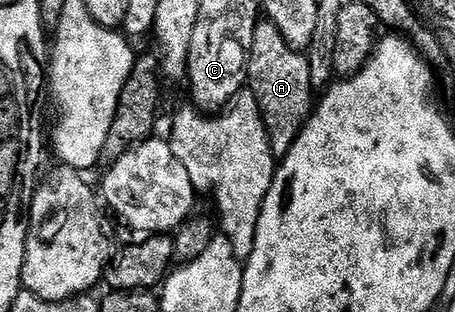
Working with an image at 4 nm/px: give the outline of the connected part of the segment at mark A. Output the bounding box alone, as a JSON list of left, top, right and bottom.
[246,22,314,158]

